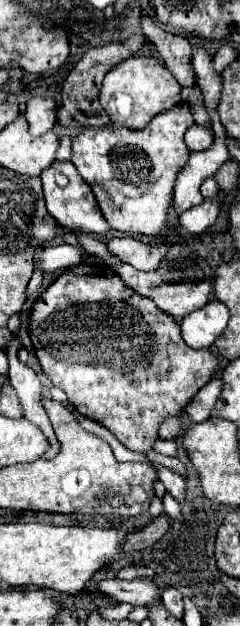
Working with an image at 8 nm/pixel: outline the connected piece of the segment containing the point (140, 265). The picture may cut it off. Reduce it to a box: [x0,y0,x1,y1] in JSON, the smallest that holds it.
[108,236,170,272]

